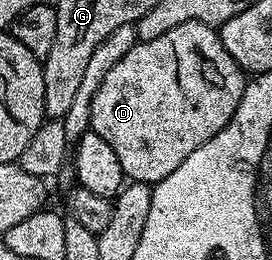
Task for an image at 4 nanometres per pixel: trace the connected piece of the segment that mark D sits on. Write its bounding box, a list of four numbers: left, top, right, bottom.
[89,22,246,186]

